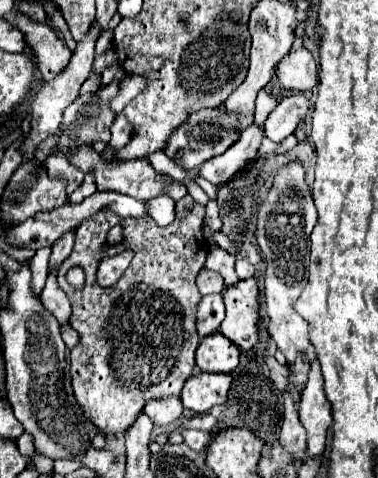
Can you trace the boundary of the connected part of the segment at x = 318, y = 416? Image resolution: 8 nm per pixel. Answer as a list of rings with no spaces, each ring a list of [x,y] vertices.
[[[316,358],[312,360],[306,388],[302,390],[300,422],[308,432],[308,456],[322,454],[328,428],[332,426],[332,408],[324,394],[324,378],[320,372],[320,362]]]

